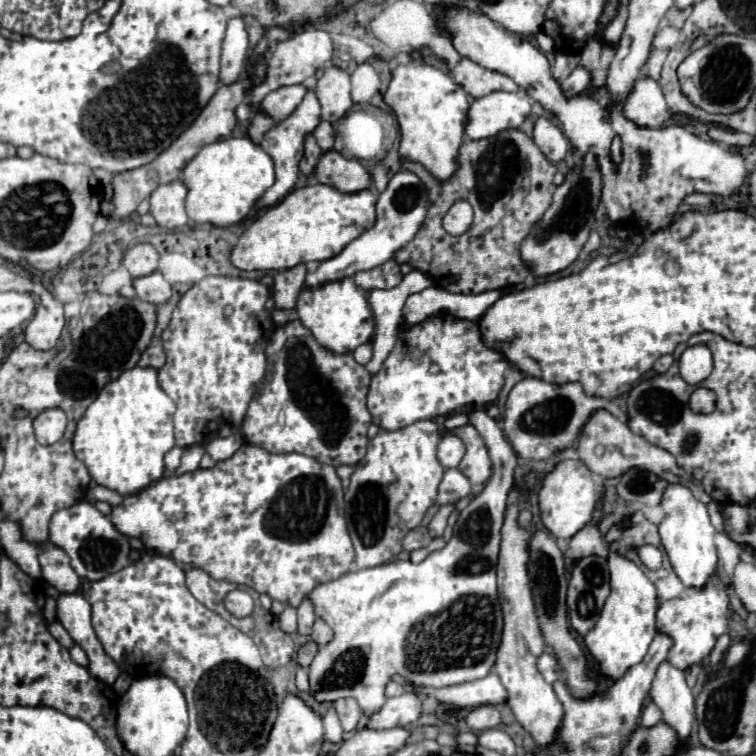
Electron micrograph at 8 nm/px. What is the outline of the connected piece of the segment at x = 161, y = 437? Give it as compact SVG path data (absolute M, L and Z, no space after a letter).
M134 366L126 372L122 372L116 380L108 382L98 398L88 406L80 422L76 424L72 448L78 460L82 460L96 484L106 486L110 490L120 492L122 496L128 496L132 492L138 492L140 488L146 488L148 484L156 482L164 474L164 454L174 446L174 426L172 426L172 414L176 410L176 404L172 398L160 388L158 374L154 368L140 368Z

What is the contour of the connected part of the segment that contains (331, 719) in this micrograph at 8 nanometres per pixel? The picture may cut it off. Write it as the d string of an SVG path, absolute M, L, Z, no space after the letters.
M330 708L328 714L324 716L324 732L326 732L326 738L328 738L330 742L342 742L344 730L342 730L340 720L338 720L338 716L336 716L336 712L334 712L332 708Z

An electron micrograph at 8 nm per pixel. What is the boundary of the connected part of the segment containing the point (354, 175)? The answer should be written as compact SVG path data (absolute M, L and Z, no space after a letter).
M336 150L322 154L316 164L314 178L322 184L338 188L340 192L360 192L372 184L370 172L358 160L344 158Z

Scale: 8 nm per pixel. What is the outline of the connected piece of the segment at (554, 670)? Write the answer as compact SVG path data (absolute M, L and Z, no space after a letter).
M542 654L538 660L538 668L540 668L540 674L546 678L546 682L550 682L550 684L554 684L556 680L562 678L562 668L560 668L556 656L552 656L552 654Z

